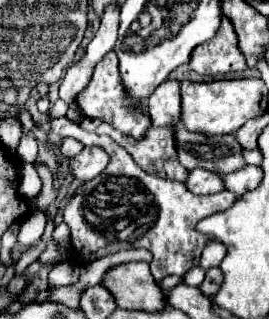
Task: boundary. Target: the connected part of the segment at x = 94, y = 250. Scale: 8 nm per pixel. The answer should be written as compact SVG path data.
M66 116L52 118L50 124L52 132L58 136L72 136L86 146L102 146L110 154L110 164L106 170L90 182L84 182L64 208L64 222L70 228L70 256L76 264L90 264L120 250L146 248L154 256L150 270L156 282L170 274L184 276L190 268L200 266L202 250L208 242L212 242L212 238L200 234L196 224L210 214L228 210L238 200L236 194L224 190L220 194L196 196L180 182L146 174L132 160L132 156L108 136L86 132Z

